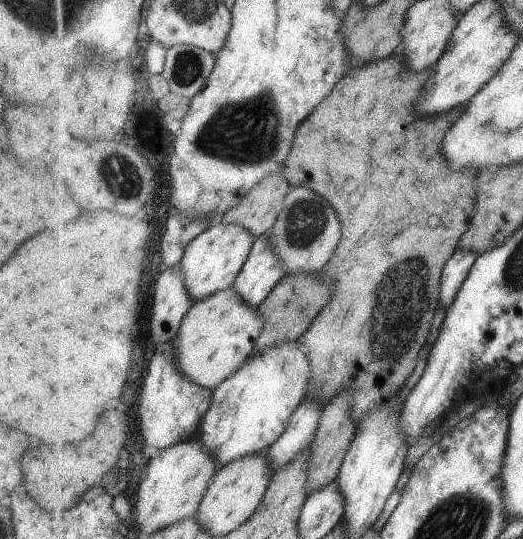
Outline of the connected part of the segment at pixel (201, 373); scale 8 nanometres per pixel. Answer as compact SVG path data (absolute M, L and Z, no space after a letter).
M232 285L214 293L213 296L198 300L189 309L188 315L183 319L180 331L173 337L172 343L177 349L183 372L198 382L214 391L223 381L232 377L248 360L257 347L257 337L261 336L265 328L265 317L258 312L258 307L244 301Z

